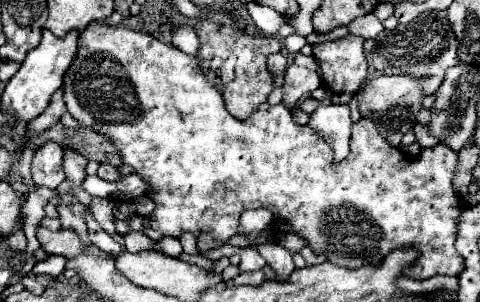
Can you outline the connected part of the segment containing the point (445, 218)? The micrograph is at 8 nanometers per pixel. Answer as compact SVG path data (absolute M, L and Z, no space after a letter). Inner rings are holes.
M92 22L80 34L80 46L78 46L76 62L64 74L64 102L66 102L66 108L68 108L70 116L76 118L82 126L106 136L108 140L112 140L116 144L116 148L118 148L118 154L120 154L122 162L132 166L134 174L138 174L148 184L148 188L152 192L150 200L156 204L154 212L148 216L148 220L150 220L148 226L158 230L162 236L180 238L184 232L190 232L190 234L194 234L198 238L202 232L206 232L218 244L226 244L234 234L238 234L238 224L240 224L240 216L242 216L244 210L266 208L266 210L270 210L274 214L276 220L282 220L282 222L274 222L272 230L298 234L300 238L306 240L306 244L312 248L314 254L324 254L332 264L342 266L342 268L376 266L386 258L386 254L390 254L396 248L416 248L418 250L418 262L412 262L404 270L404 274L412 276L414 280L424 280L424 278L430 278L430 276L436 276L436 274L458 276L460 270L464 270L464 258L460 258L460 254L454 250L456 226L458 226L458 218L460 218L460 214L464 210L462 202L458 200L456 192L452 190L452 176L454 176L454 170L456 170L458 154L454 150L450 150L448 146L444 146L444 144L432 146L432 148L422 148L420 158L416 158L416 160L406 158L406 154L402 154L394 146L388 146L388 142L384 142L384 138L380 138L380 134L376 134L376 126L372 124L372 120L362 118L360 122L352 124L350 154L342 162L336 162L334 154L332 154L332 150L328 150L328 144L324 142L324 138L320 138L310 126L296 124L294 118L292 118L292 112L284 104L270 106L268 102L264 102L248 119L244 121L236 120L224 108L220 92L214 86L208 86L208 80L204 78L204 72L200 70L200 64L196 62L196 56L188 56L188 54L176 50L172 44L164 44L164 42L152 38L150 34L134 32L134 30L122 28L122 26L112 28L112 26L106 26L104 22Z

